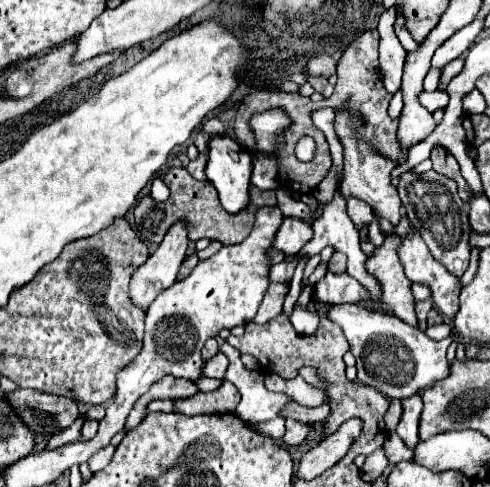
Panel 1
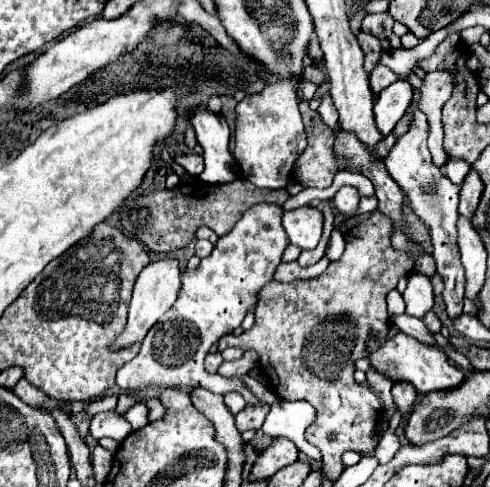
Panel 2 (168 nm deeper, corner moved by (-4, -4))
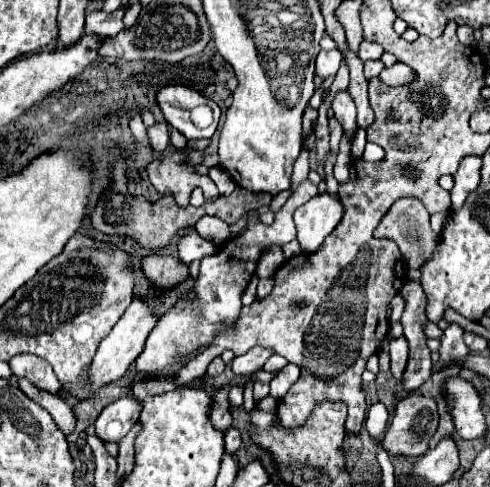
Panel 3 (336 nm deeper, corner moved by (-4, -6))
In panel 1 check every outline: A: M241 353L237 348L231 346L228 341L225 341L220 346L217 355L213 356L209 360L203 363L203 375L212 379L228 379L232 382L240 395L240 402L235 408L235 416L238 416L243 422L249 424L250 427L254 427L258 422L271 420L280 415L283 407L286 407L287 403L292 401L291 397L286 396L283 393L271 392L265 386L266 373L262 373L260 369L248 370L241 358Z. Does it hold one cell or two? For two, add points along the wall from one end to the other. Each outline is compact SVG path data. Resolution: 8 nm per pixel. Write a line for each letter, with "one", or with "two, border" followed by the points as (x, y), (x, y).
A: two, border (219, 351), (228, 359), (224, 378)

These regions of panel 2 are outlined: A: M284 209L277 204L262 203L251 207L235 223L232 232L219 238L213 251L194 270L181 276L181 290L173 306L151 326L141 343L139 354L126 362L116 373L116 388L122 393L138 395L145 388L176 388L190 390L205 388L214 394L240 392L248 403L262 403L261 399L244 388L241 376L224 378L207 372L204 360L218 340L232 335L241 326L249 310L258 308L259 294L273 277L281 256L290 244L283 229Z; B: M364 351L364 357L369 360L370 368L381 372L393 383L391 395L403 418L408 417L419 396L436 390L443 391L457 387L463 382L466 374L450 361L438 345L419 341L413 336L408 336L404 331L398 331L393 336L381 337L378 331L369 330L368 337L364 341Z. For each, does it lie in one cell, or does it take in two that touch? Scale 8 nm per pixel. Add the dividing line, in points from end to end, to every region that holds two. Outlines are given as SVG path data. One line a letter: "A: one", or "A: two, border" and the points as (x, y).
A: one
B: two, border (393, 384), (398, 381), (406, 381), (419, 395)

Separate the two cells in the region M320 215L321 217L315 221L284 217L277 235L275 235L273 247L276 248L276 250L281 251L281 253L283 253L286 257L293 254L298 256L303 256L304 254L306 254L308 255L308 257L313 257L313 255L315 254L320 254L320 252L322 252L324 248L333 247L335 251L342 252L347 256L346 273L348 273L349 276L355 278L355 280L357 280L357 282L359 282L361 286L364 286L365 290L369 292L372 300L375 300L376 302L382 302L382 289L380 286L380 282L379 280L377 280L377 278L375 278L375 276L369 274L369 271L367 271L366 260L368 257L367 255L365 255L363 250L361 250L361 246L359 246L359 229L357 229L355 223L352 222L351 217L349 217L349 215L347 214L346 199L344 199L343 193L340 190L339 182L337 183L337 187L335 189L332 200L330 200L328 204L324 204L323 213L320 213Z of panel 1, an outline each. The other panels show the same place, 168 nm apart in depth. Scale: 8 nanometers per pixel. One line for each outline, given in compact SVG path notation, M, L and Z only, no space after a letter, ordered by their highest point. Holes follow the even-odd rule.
M339 182L337 183L332 200L330 200L328 204L324 204L323 213L320 213L320 215L321 217L318 220L311 221L314 236L310 243L301 249L299 256L306 254L308 257L313 257L315 254L320 254L324 248L333 247L335 251L342 252L347 256L346 273L355 278L361 286L364 286L372 300L382 302L380 282L367 271L366 260L368 257L363 250L361 250L361 246L359 246L359 229L357 229L355 223L352 222L351 217L347 214L346 199L344 199L343 193L340 190Z
M284 217L275 235L273 247L281 251L286 257L298 255L314 236L311 220Z

